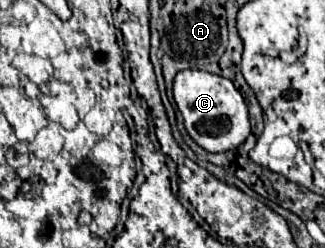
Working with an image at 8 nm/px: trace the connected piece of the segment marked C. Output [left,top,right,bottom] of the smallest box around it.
[173,69,251,153]

